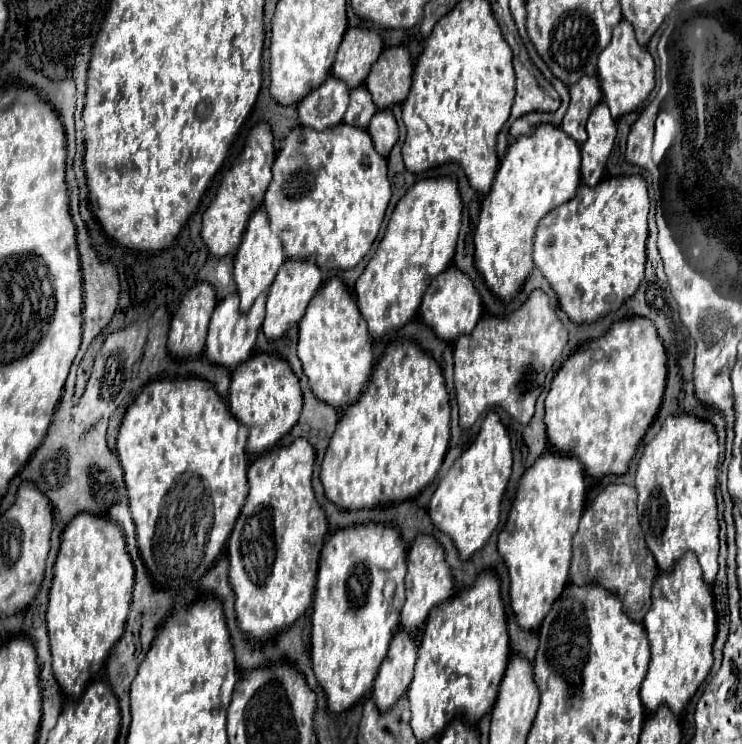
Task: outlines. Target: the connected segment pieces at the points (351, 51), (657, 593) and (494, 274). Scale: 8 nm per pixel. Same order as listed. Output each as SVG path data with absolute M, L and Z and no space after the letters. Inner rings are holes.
M361 27L347 29L343 43L339 45L333 65L333 77L345 81L349 89L361 87L371 71L371 65L379 59L383 43L377 33Z
M687 553L681 561L677 561L671 573L659 573L651 601L651 609L643 621L651 645L651 661L641 685L641 701L651 713L655 713L661 705L667 705L673 715L681 715L711 671L713 641L717 635L713 593L703 581L695 553Z
M539 125L531 137L511 143L495 175L489 195L481 203L475 229L475 267L491 293L509 303L533 271L533 239L539 221L555 207L571 201L581 185L581 149L559 127Z

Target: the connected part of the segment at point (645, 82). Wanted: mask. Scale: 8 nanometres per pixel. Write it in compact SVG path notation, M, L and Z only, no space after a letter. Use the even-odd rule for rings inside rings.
M623 19L615 31L611 43L601 51L599 55L599 65L597 65L597 77L605 95L605 103L611 109L613 119L617 121L621 115L627 115L635 111L653 91L655 87L655 63L653 57L647 49L643 49L635 41L633 27Z

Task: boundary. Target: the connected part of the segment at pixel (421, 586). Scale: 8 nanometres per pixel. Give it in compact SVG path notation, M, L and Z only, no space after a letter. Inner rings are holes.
M419 535L415 539L415 543L411 545L409 555L407 555L405 587L407 587L407 601L401 609L401 629L409 631L409 633L419 633L423 629L431 609L445 603L455 593L453 577L451 577L447 561L445 561L443 547L431 535Z

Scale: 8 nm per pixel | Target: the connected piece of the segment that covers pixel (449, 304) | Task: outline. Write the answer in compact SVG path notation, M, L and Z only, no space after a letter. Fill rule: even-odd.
M449 267L439 277L435 277L435 281L431 281L429 289L425 291L419 315L421 315L423 323L429 325L439 339L453 341L459 335L471 333L475 329L477 321L483 315L483 307L481 307L481 299L477 295L471 279L465 273L457 271L455 267Z

